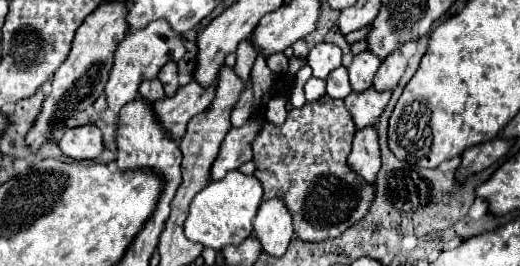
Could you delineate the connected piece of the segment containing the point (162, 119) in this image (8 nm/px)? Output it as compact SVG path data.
M195 80L187 86L181 86L175 96L157 100L153 106L153 114L159 124L165 128L167 136L173 140L181 140L185 134L187 122L209 108L215 98L215 84L209 88L201 88Z

